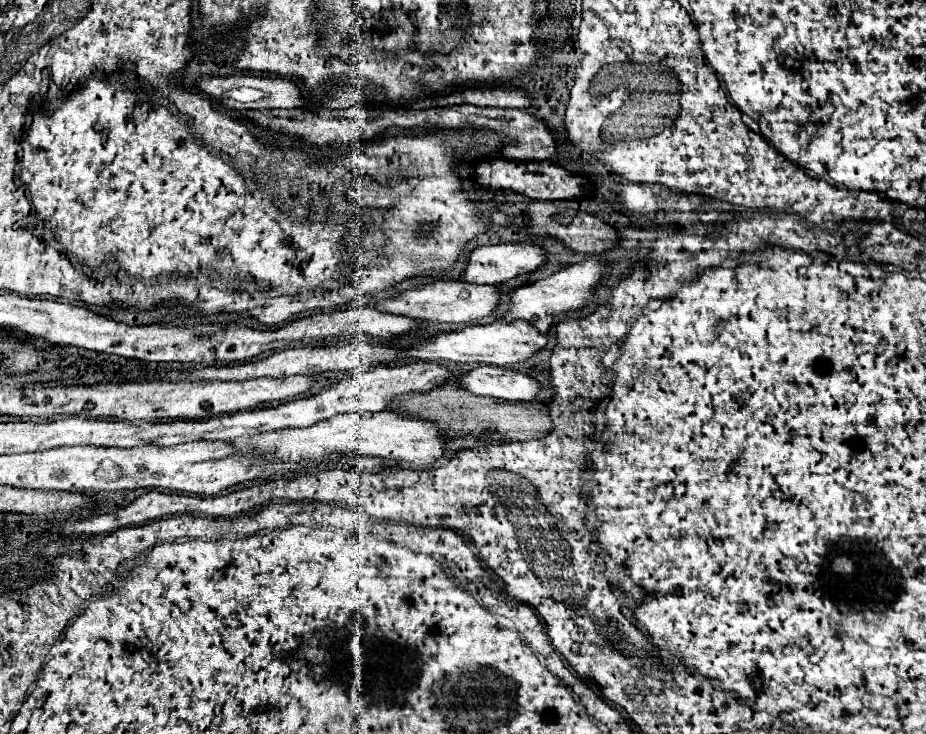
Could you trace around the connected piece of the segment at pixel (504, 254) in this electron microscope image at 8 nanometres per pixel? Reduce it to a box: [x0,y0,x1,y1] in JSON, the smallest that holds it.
[461,243,547,285]

